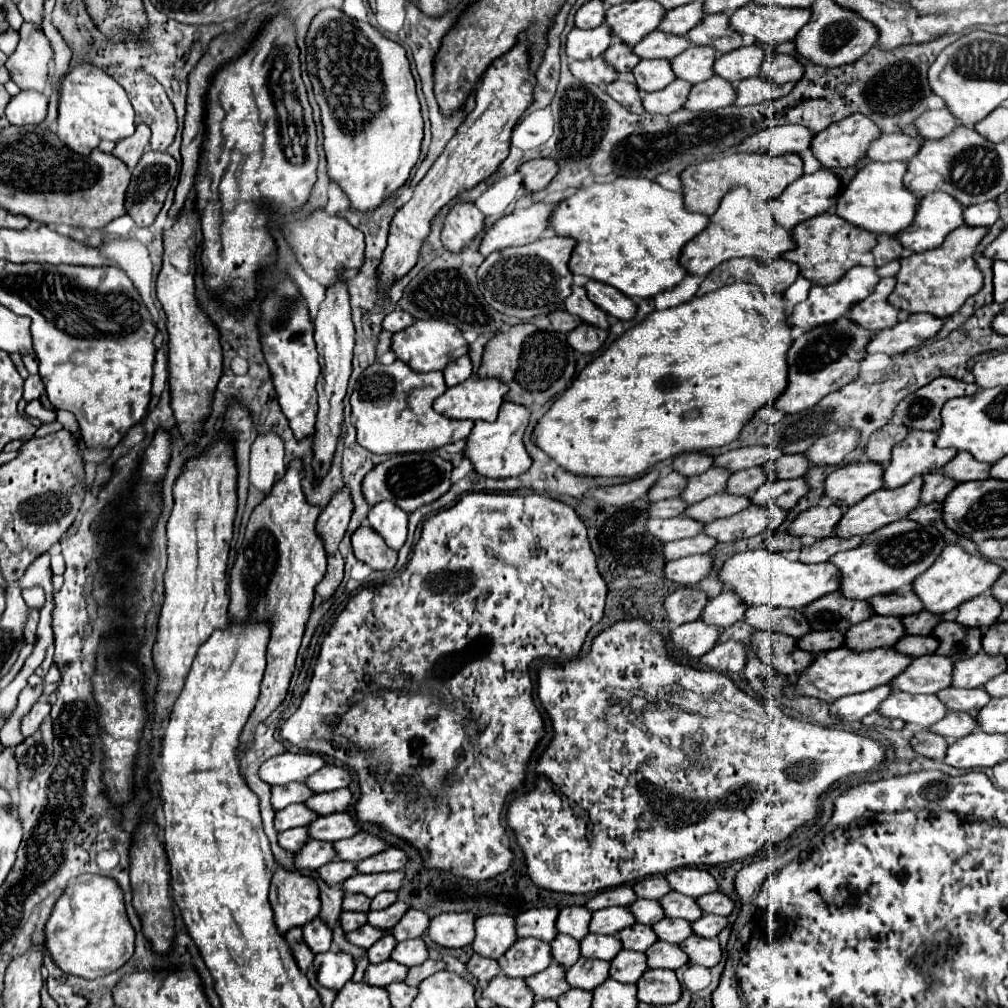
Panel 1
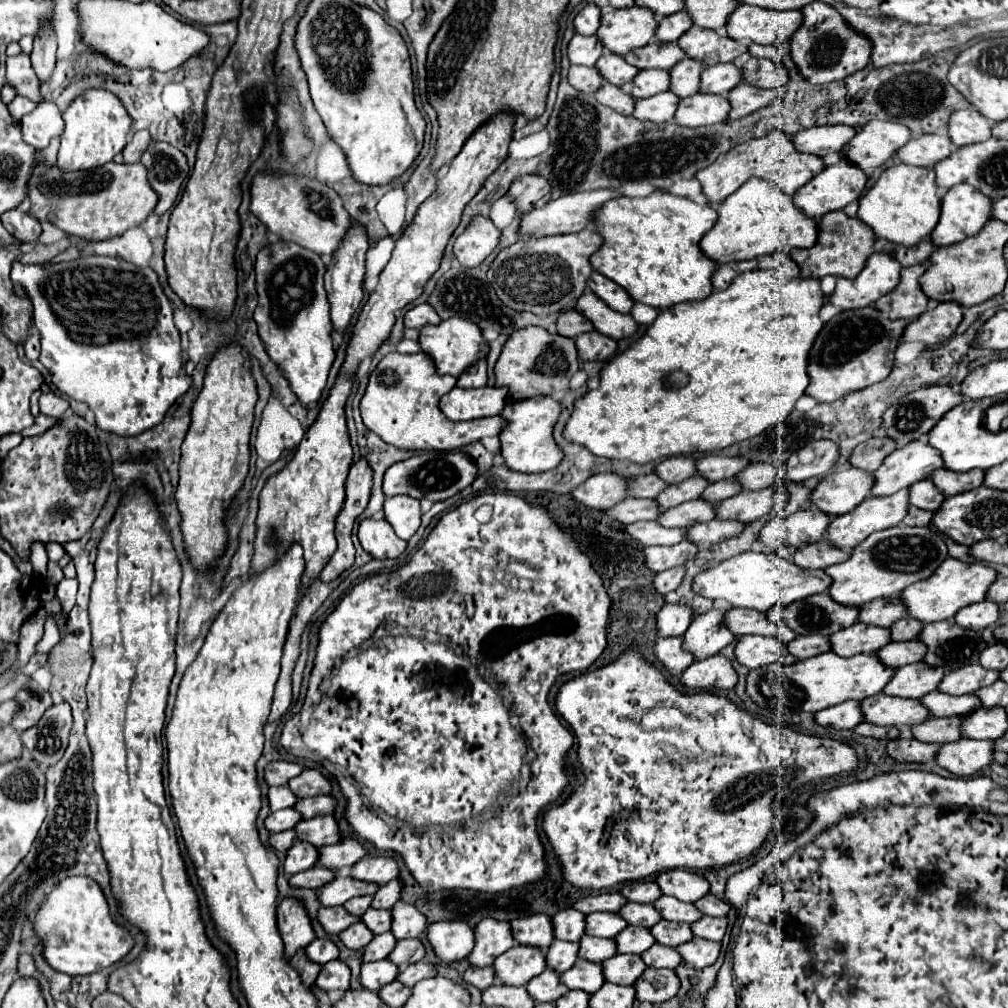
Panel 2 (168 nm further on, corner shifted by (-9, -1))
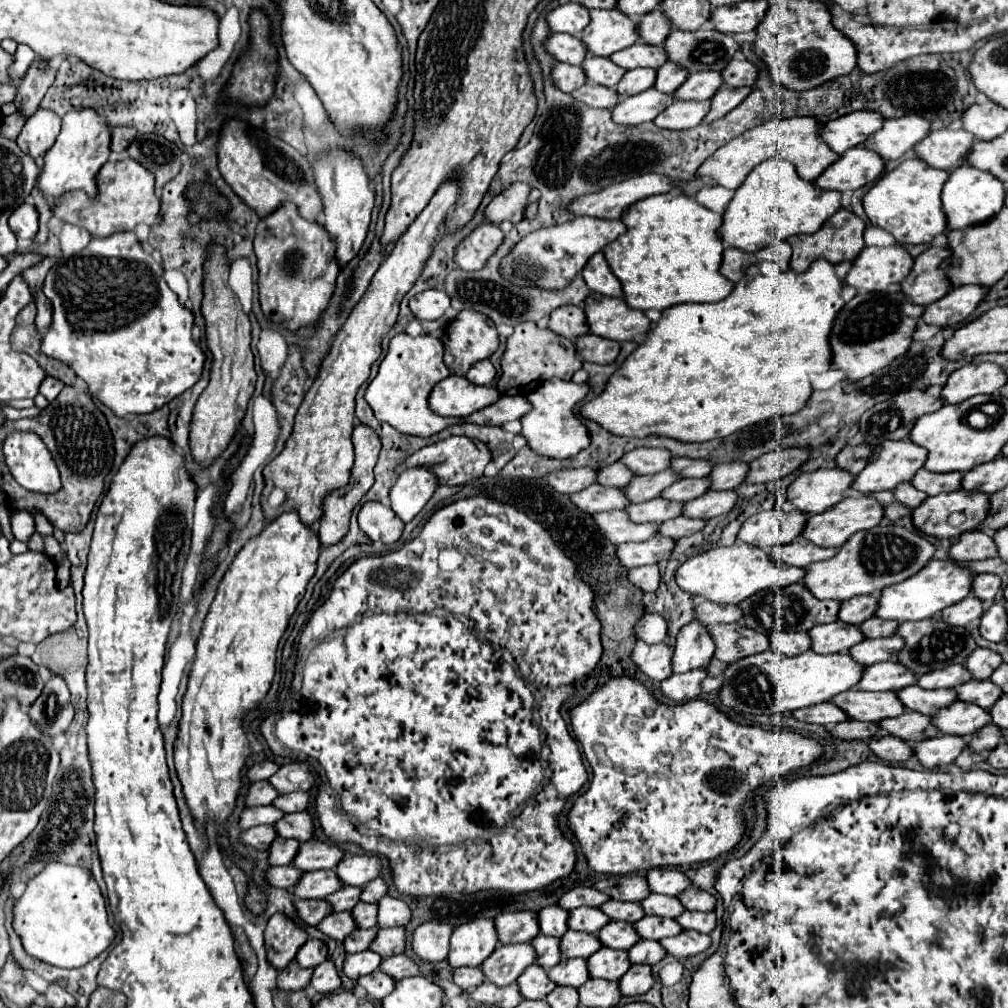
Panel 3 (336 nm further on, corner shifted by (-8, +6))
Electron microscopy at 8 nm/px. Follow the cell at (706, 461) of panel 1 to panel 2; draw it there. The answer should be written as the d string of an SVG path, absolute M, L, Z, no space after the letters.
M678 456L678 458L666 458L658 468L656 474L664 478L670 484L680 484L686 478L696 474L696 460L688 456Z

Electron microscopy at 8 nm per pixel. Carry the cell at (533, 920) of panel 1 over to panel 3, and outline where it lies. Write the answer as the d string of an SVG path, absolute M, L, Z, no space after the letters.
M533 911L501 913L495 917L495 929L497 929L499 941L503 945L527 943L539 933L537 913L533 913Z

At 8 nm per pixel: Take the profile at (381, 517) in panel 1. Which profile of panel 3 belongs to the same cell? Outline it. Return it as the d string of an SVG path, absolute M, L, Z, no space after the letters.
M409 467L391 487L391 509L407 523L425 507L437 487L437 475L429 467Z

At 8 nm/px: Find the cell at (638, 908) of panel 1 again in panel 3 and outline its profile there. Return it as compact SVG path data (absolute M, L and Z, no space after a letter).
M609 899L607 903L603 903L599 907L611 921L627 921L627 923L635 923L639 921L645 913L641 911L639 903L625 903L625 901L613 901Z

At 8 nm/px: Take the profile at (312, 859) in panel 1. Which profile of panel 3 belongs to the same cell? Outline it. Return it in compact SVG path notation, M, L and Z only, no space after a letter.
M275 839L269 847L269 865L289 865L297 853L299 843L293 839Z

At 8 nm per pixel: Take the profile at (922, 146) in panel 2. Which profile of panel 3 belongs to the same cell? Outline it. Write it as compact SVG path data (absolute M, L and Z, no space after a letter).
M941 129L931 131L925 141L915 147L919 159L935 169L957 169L965 163L965 155L971 151L975 137L963 129Z

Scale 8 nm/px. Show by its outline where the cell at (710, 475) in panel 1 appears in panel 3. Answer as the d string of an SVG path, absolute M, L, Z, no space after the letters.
M669 469L655 473L655 475L635 475L631 477L629 485L623 487L621 491L625 493L625 497L631 503L643 503L649 499L655 499L661 495L661 491L665 487L669 487L669 483L675 483L679 477L673 475Z

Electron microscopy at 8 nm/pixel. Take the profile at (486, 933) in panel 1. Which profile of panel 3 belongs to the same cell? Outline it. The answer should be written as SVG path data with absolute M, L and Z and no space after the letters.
M473 919L455 927L447 963L451 967L479 967L493 953L497 943L493 919Z

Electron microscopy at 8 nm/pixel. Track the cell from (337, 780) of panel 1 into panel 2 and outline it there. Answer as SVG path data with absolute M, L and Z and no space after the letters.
M304 770L298 778L292 778L288 782L288 786L298 798L308 798L308 796L318 796L318 794L330 794L332 792L330 780L324 778L318 770Z

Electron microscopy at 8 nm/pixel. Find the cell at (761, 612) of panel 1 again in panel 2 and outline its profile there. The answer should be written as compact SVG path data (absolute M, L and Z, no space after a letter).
M732 608L726 612L724 618L726 626L736 634L736 636L744 636L744 634L762 634L762 636L774 636L780 638L784 644L788 644L790 640L796 638L796 634L786 626L786 624L776 624L770 622L768 614L758 612L758 610L738 610Z

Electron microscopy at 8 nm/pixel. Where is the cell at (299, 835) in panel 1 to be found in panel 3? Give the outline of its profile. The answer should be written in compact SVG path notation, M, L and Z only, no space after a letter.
M273 825L251 827L251 829L247 829L239 835L243 845L249 845L249 847L255 847L255 849L261 849L261 851L265 851L269 847L269 843L273 843L275 837L277 837L277 833L273 831Z

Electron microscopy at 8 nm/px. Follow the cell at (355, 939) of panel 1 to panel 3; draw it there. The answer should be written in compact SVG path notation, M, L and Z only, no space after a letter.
M341 911L341 913L329 913L329 915L317 925L317 929L319 929L323 935L341 941L341 939L345 939L345 935L349 935L349 931L353 931L355 927L353 927L353 917L349 915L349 911Z

